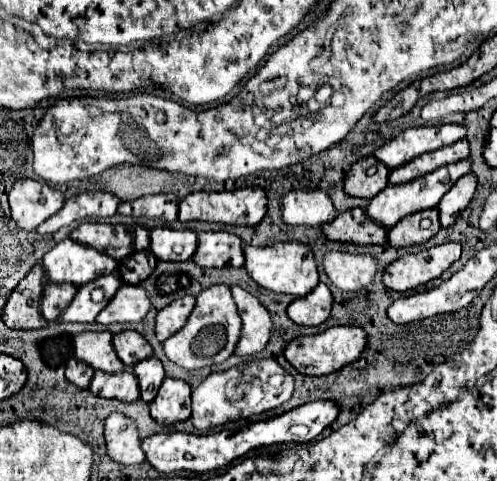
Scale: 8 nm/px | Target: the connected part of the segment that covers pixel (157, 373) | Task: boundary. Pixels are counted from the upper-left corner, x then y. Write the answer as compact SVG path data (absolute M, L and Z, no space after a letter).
M149 357L149 359L143 359L139 361L135 367L133 367L133 373L135 377L139 379L139 389L141 389L141 399L143 401L153 401L155 395L157 395L157 389L165 377L163 373L163 365L157 357Z

